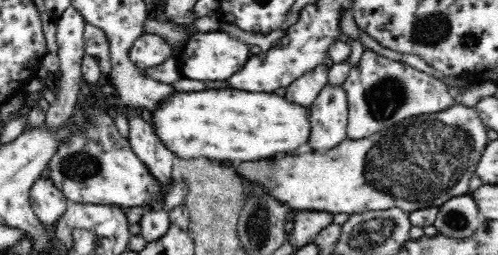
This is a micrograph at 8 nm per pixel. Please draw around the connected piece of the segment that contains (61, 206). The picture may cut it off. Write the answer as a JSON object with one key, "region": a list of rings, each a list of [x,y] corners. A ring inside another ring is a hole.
{"region":[[[39,178],[30,189],[30,206],[45,225],[56,225],[67,210],[68,199],[50,178]]]}

